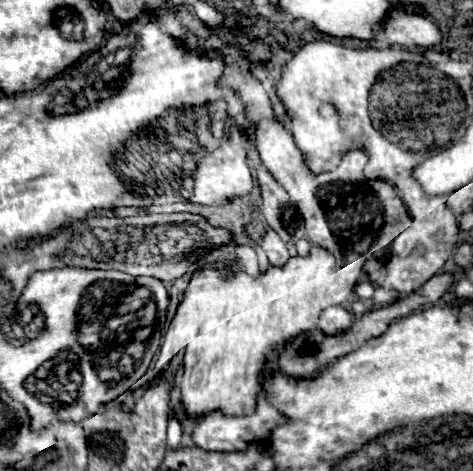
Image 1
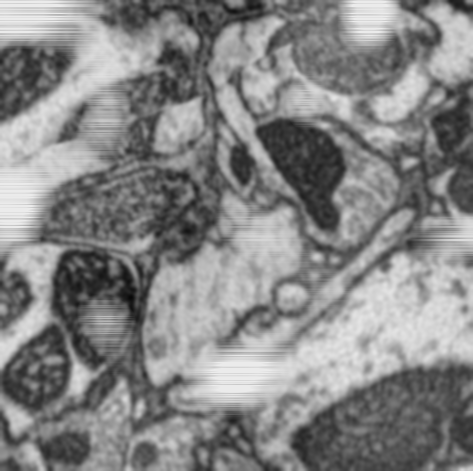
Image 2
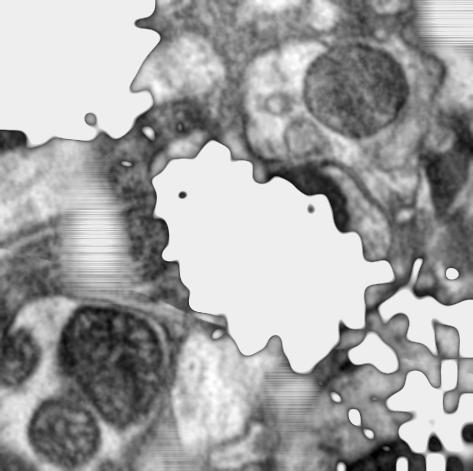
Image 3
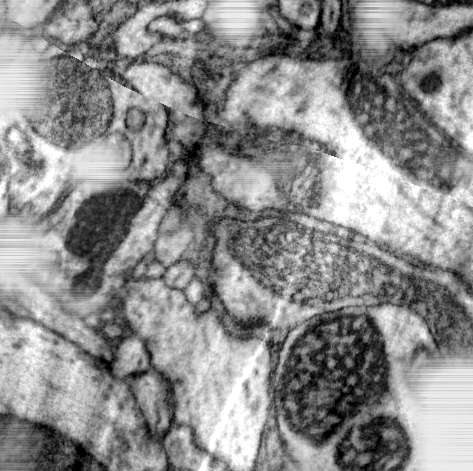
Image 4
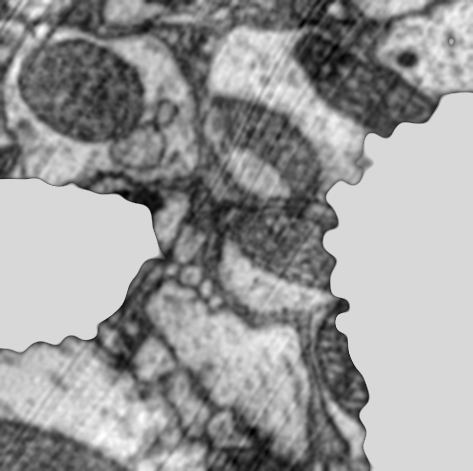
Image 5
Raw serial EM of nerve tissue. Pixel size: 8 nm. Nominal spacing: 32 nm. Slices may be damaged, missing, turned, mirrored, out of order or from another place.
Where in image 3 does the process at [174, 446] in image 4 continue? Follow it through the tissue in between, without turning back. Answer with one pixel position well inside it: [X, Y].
[256, 448]

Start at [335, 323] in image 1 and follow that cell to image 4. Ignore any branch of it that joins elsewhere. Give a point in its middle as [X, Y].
[130, 359]

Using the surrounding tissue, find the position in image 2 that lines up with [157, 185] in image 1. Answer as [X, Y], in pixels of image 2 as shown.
[119, 145]

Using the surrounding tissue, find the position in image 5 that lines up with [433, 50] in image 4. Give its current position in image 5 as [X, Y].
[407, 27]

